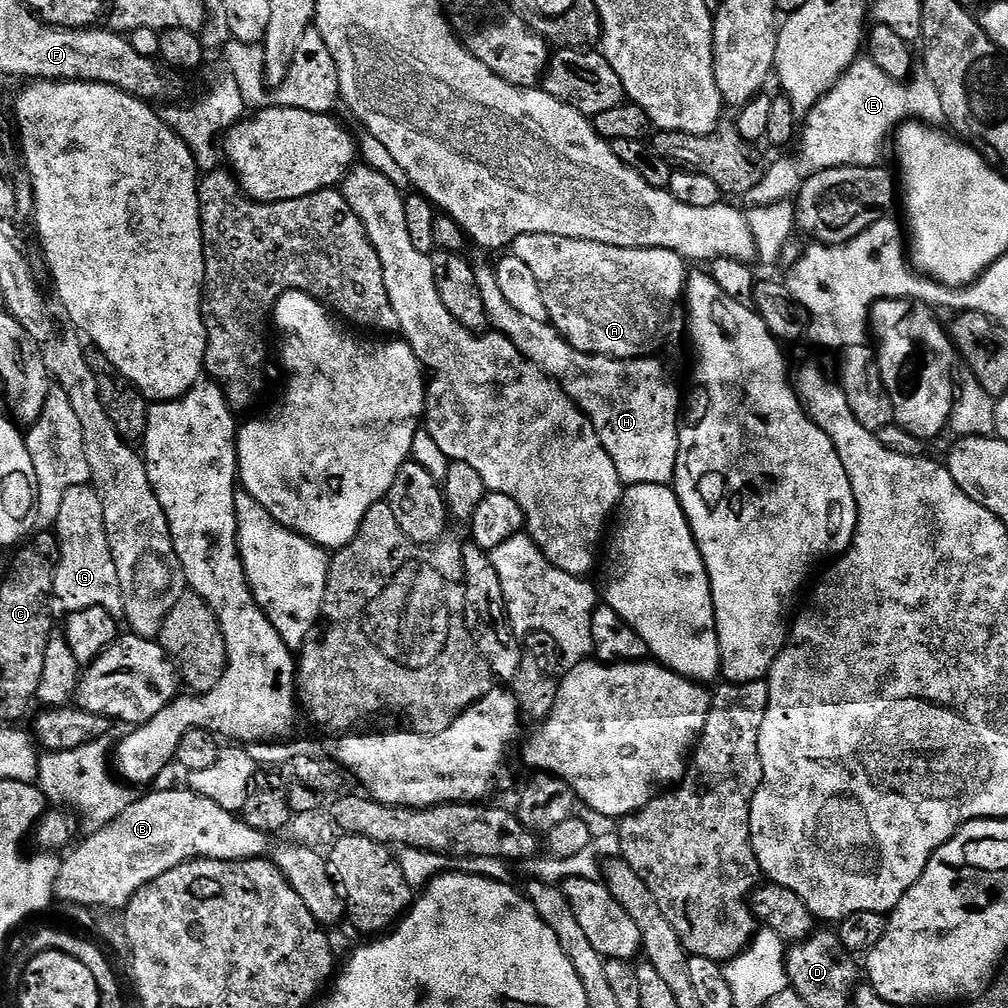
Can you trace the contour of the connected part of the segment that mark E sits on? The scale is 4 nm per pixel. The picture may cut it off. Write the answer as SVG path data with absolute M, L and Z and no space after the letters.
M855 63L843 73L835 85L811 107L805 115L804 128L800 130L796 162L792 158L782 158L765 175L763 173L757 185L744 197L744 202L750 208L787 201L796 194L802 181L822 170L873 167L879 161L877 159L884 140L887 136L889 139L897 126L913 120L930 122L941 117L938 90L930 74L916 70L908 81L893 81L884 72L860 63Z

